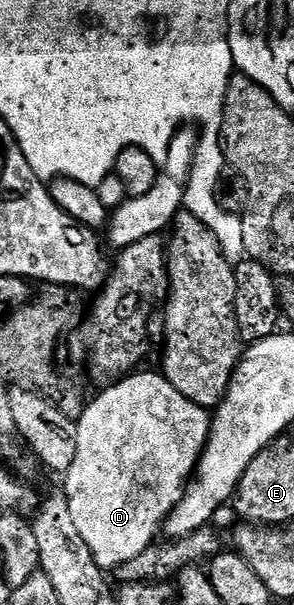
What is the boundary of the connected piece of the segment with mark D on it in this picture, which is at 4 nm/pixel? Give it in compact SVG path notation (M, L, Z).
M131 373L107 385L103 394L96 395L94 399L91 397L85 403L74 431L76 456L64 475L64 497L70 509L73 533L103 572L113 571L115 566L145 552L152 540L150 530L156 529L158 522L165 518L167 521L168 515L177 506L180 499L178 482L185 483L191 477L206 446L206 435L210 432L212 421L211 415L205 414L199 403L180 396L180 392L176 392L176 388L172 388L170 381L161 373L138 373Z

